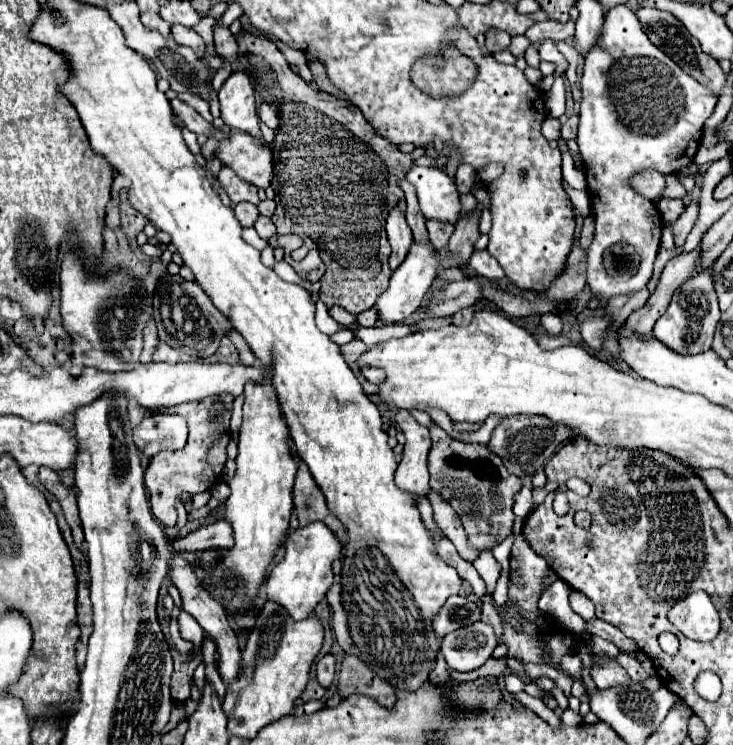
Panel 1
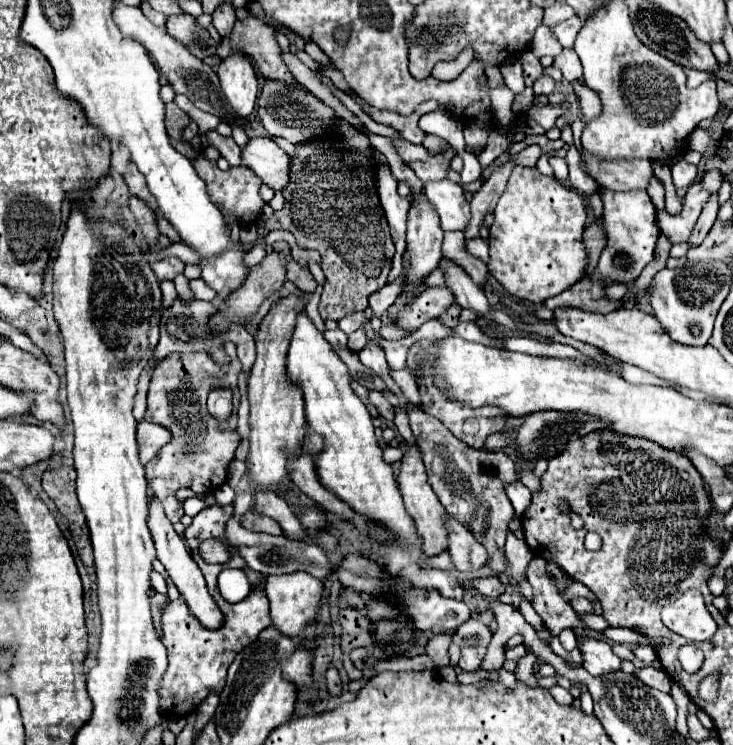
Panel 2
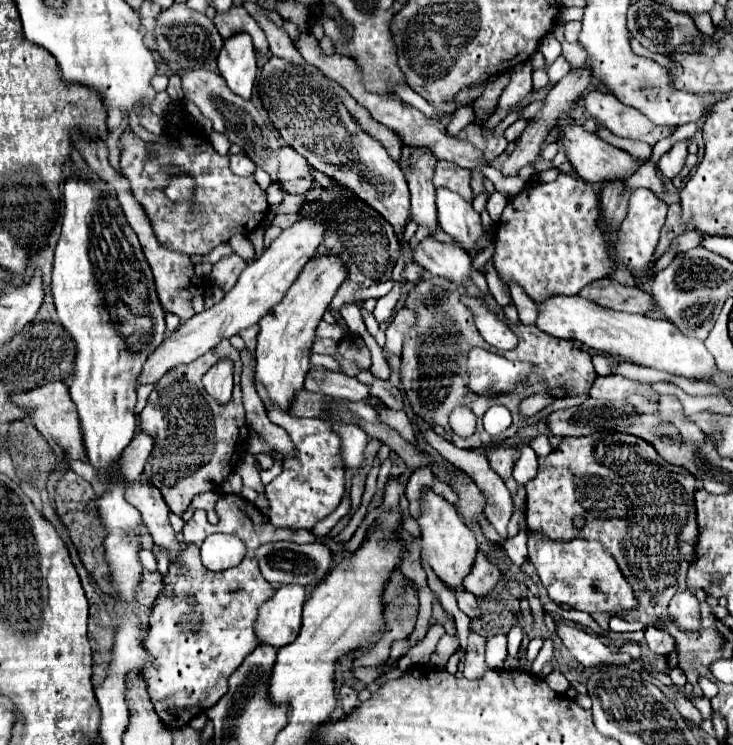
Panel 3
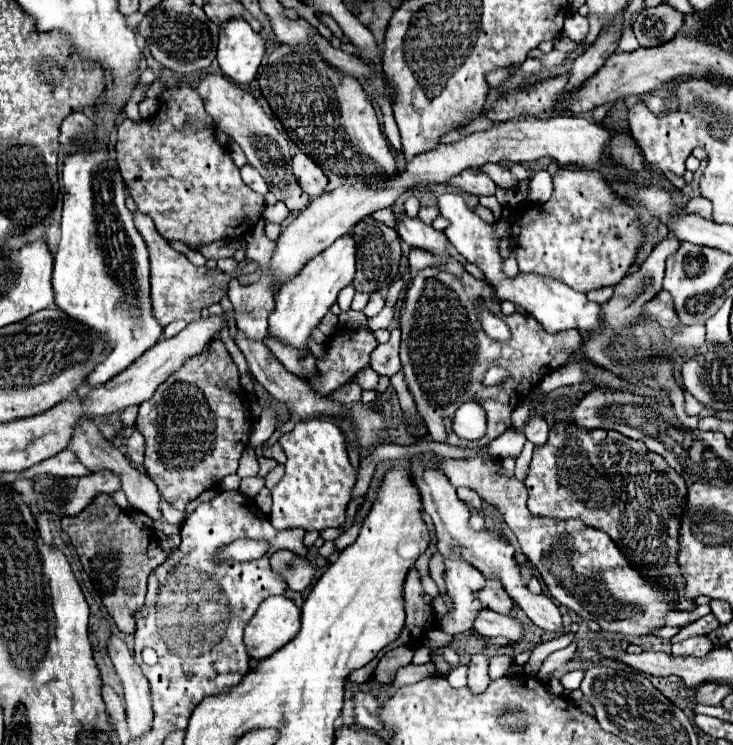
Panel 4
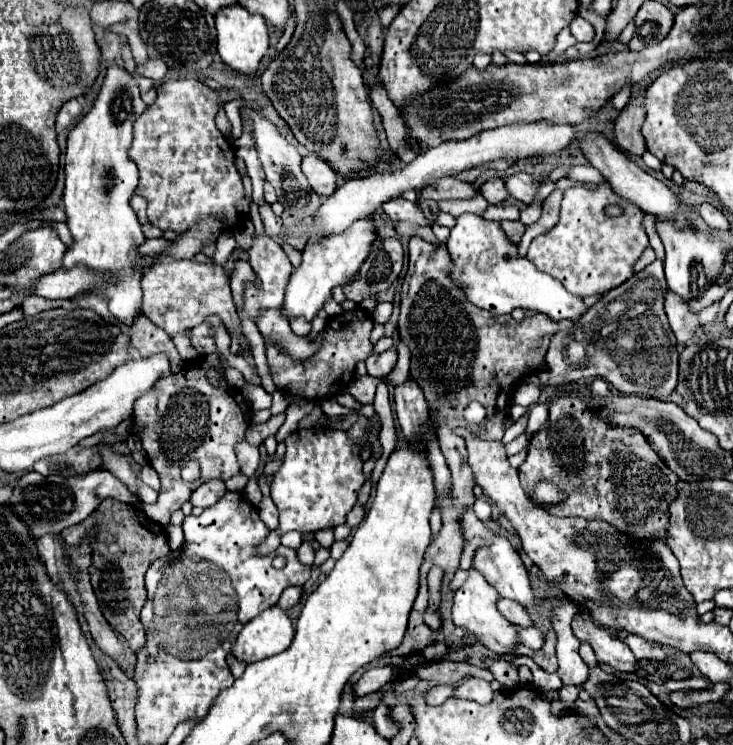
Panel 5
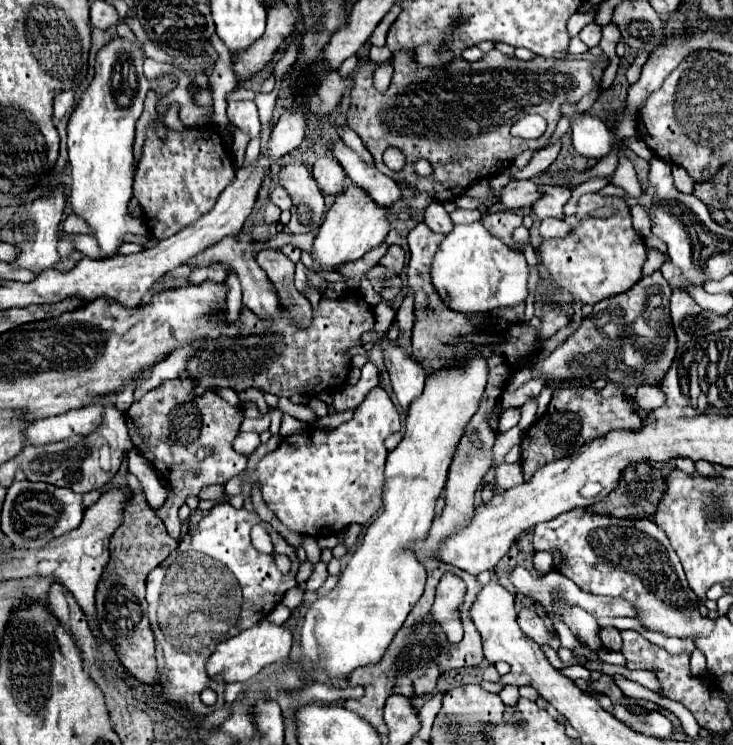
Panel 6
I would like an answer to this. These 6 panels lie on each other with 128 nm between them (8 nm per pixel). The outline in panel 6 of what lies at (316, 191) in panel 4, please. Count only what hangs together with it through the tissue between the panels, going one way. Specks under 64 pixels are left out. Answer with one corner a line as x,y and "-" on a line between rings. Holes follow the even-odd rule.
328,156
318,158
312,166
312,174
314,174
314,180
318,182
320,190
330,196
340,194
346,186
346,174
344,174
340,162
334,158
328,158

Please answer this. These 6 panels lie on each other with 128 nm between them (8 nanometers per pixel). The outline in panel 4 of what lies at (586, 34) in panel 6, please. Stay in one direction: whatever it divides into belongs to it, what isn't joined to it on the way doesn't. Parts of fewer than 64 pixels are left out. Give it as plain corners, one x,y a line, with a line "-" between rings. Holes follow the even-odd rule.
570,14
564,22
564,32
568,38
572,38
574,42
580,42
586,38
588,34
588,18
580,16
580,14

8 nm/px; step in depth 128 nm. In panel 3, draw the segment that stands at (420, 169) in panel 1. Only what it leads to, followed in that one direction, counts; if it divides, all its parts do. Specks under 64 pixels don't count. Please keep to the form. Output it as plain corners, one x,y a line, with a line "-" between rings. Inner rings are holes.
436,188
436,206
440,228
470,252
474,242
484,234
480,214
474,212
470,202
448,188

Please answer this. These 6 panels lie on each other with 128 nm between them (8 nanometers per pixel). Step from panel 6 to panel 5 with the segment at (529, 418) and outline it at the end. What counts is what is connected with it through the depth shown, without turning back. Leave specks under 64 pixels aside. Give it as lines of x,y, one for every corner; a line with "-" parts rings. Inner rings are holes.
522,416
522,418
520,418
518,422
514,422
510,428
506,428
502,442
504,442
504,444
508,444
508,442
516,440
520,434
524,434
524,430
526,430
526,416

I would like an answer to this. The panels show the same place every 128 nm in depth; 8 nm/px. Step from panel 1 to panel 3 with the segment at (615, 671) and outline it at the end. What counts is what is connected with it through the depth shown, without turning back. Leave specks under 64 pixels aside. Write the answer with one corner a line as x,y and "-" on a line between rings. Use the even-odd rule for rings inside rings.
556,624
556,634
562,638
564,646
572,652
572,656
586,668
602,666
602,664
626,666
632,662
628,654
614,654
596,634
568,628
566,624

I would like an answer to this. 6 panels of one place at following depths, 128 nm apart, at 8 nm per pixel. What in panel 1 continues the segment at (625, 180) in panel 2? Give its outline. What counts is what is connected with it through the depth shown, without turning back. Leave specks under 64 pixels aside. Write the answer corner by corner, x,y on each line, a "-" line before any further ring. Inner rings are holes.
640,172
640,176
636,176
636,180
632,180
632,186
636,188
636,192
640,192
644,198
658,202
664,194
666,182
664,182
664,174
660,172

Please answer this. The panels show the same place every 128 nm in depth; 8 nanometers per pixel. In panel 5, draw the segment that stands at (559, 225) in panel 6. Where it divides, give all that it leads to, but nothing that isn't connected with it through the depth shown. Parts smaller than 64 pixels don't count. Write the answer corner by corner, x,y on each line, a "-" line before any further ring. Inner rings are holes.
554,190
546,200
544,200
544,208
542,208
542,216
536,224
526,226
526,232
518,244
518,254
526,256
526,250
532,242
532,238
536,238
540,232
550,230
556,222
558,222
558,210
560,210
560,200
562,200
562,190

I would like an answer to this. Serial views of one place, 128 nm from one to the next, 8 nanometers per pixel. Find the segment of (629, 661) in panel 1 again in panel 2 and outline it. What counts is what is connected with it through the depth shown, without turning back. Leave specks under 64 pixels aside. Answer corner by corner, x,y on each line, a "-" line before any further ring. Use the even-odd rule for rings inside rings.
648,666
648,668
636,668
634,676
638,680
642,680
644,684
648,684
650,688
656,688
656,690
662,690
662,692
670,692
672,682
670,682
670,678
668,678
668,674
664,670
656,670
652,666

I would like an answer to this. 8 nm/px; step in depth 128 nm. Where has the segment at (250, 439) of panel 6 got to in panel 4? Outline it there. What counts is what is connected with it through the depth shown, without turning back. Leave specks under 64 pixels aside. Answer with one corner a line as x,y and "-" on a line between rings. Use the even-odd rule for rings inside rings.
252,448
244,450
244,456
240,458
240,468
238,468
238,476
240,478
248,478
248,476
258,476
258,460

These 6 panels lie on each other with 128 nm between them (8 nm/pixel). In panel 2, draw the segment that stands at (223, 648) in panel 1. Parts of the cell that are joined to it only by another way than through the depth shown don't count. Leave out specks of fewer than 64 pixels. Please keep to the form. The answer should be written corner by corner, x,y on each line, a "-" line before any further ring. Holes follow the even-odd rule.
152,498
150,500
150,512
148,512
148,526
150,526
150,532
152,532
152,538
154,538
154,544
156,544
156,554
158,554
158,560
164,564
166,572
170,574
172,582
176,584
178,592
182,594
182,598
186,600
190,612
200,620
200,624
208,630
216,630
216,628
222,628
224,626
224,614
220,612
220,608
216,606
214,598
210,596
208,588
206,588
206,580
200,572
200,568
196,566
196,562
192,560
190,552
186,550
186,544
182,540
182,536
178,536
174,532
174,526
172,522
164,516
164,510
160,508
158,500

